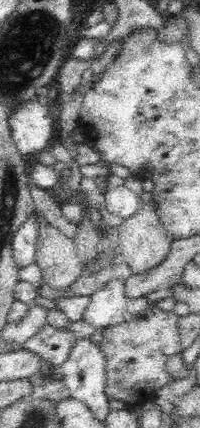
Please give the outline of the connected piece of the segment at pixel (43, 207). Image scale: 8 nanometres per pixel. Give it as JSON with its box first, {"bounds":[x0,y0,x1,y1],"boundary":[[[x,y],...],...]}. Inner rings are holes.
{"bounds":[28,179,78,240],"boundary":[[[29,179],[28,188],[37,213],[55,228],[59,228],[64,236],[72,240],[76,236],[78,224],[71,223],[61,211],[58,201],[53,199],[52,191],[37,187]]]}

